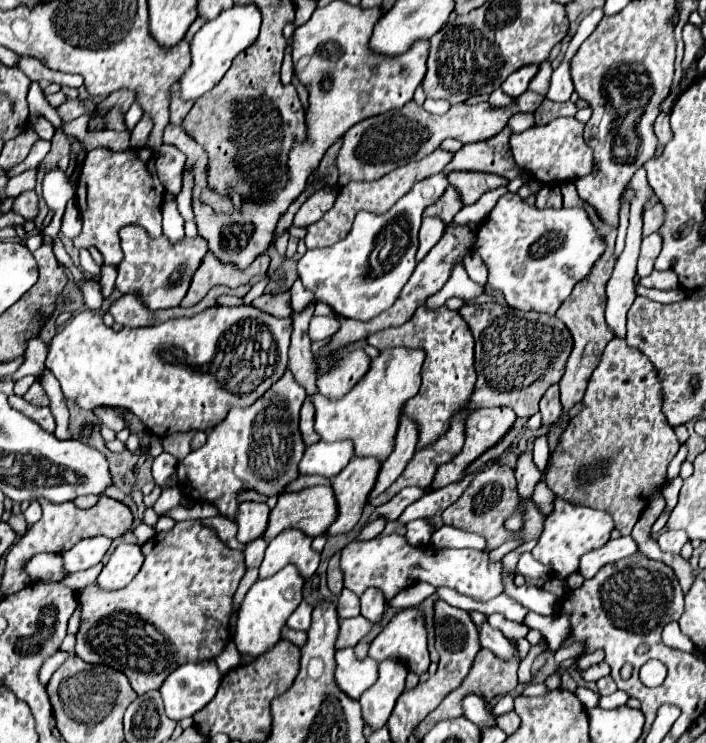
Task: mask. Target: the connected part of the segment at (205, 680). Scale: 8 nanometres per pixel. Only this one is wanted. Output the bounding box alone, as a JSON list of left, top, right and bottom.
[161,660,221,722]

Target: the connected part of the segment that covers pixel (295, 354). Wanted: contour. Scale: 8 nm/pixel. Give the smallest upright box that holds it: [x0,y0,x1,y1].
[289,304,317,394]

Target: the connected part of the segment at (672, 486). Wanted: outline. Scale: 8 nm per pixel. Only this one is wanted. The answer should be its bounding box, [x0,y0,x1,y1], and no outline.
[663,476,683,514]

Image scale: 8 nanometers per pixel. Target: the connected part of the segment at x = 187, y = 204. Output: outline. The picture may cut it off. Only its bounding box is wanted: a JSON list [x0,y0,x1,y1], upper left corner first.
[177,174,193,220]

